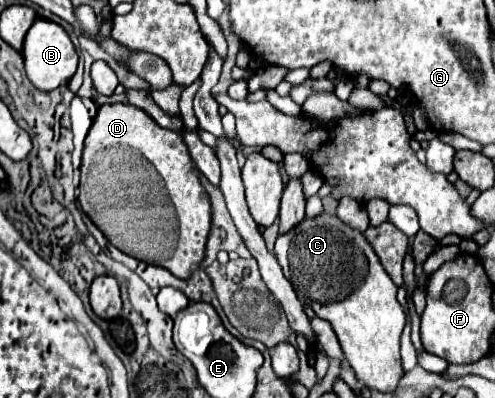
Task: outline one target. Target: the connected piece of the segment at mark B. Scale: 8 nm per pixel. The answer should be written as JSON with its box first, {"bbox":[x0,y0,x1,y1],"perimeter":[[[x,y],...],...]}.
{"bbox":[22,18,78,90],"perimeter":[[[36,18],[32,28],[28,30],[22,56],[24,56],[24,68],[28,74],[28,80],[40,90],[54,90],[66,84],[74,76],[76,66],[78,66],[78,54],[66,30],[60,24],[44,20],[44,18]]]}

